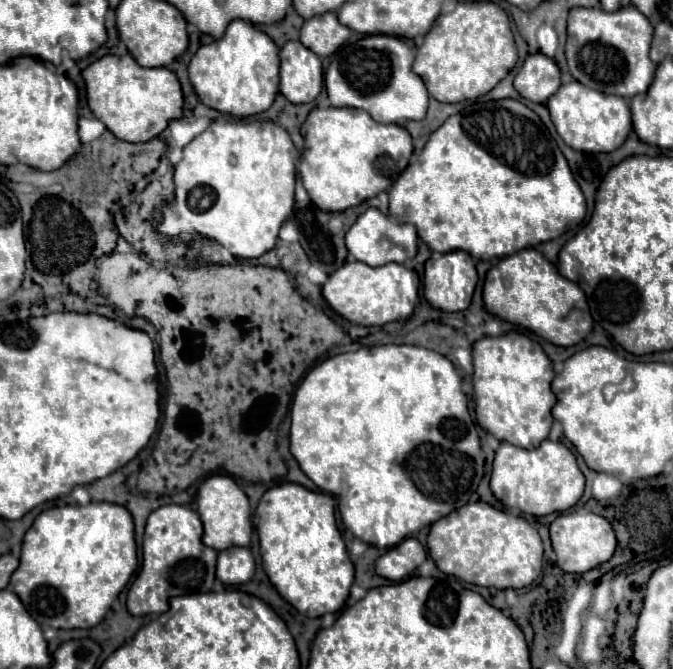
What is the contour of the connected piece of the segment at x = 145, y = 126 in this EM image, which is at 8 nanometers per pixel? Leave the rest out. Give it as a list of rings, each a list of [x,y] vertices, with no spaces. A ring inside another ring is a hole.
[[[108,54],[108,56],[96,60],[94,64],[90,64],[82,72],[82,76],[86,80],[86,94],[88,94],[90,110],[120,140],[148,142],[148,140],[156,138],[158,134],[162,134],[172,120],[178,120],[182,116],[182,104],[184,104],[182,88],[180,88],[180,82],[178,82],[176,74],[168,68],[144,68],[130,54],[126,58]]]

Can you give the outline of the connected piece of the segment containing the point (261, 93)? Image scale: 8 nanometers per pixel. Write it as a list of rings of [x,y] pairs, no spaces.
[[[232,20],[220,40],[200,46],[188,66],[190,82],[208,108],[226,112],[238,118],[264,112],[272,106],[280,86],[278,48],[268,34],[254,28],[250,22]]]

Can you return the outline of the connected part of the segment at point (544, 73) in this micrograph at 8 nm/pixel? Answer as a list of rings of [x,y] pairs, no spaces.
[[[530,54],[524,60],[522,70],[514,78],[514,88],[518,94],[530,102],[546,104],[548,98],[560,86],[560,68],[558,64],[544,54]]]

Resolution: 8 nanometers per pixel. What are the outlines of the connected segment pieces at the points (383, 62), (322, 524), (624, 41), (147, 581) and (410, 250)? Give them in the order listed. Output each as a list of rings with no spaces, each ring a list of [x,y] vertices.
[[[366,36],[354,44],[346,44],[334,54],[334,60],[326,70],[324,82],[326,82],[328,98],[332,106],[366,110],[380,124],[402,126],[406,120],[422,120],[428,108],[428,92],[426,92],[426,86],[422,84],[422,78],[412,72],[412,62],[414,62],[414,50],[394,36]]]
[[[284,482],[264,492],[256,508],[258,516],[256,530],[262,552],[262,566],[274,588],[280,592],[280,596],[308,618],[320,618],[326,612],[338,612],[344,606],[350,594],[350,586],[354,582],[354,566],[348,556],[346,544],[338,532],[334,506],[336,506],[334,496],[326,492],[312,492],[300,484]]]
[[[634,6],[606,12],[602,8],[572,8],[568,16],[566,60],[570,74],[588,88],[622,98],[646,92],[654,80],[656,64],[650,60],[652,24]]]
[[[178,504],[160,506],[148,516],[146,532],[144,532],[144,562],[142,570],[132,582],[126,598],[128,612],[134,616],[146,616],[146,614],[162,614],[168,610],[168,600],[172,596],[180,594],[198,594],[198,592],[210,592],[214,584],[214,568],[216,568],[216,556],[214,548],[208,548],[202,542],[202,522],[200,516]]]
[[[368,208],[364,214],[358,216],[358,220],[346,232],[346,248],[356,260],[360,260],[368,266],[382,266],[382,264],[390,264],[390,262],[402,264],[404,260],[416,256],[418,236],[416,236],[416,228],[412,224],[398,224],[390,216],[384,216],[380,210]]]

